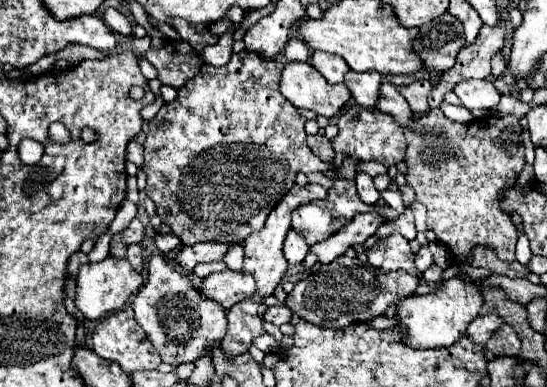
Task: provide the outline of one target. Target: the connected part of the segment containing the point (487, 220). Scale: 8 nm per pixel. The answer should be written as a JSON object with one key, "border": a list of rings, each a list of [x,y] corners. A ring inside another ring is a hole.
{"border":[[[440,108],[412,118],[408,128],[404,128],[404,136],[408,140],[404,158],[408,164],[406,182],[414,188],[418,202],[428,208],[428,228],[436,234],[436,240],[442,242],[460,260],[464,260],[478,244],[492,246],[500,260],[516,260],[514,246],[518,234],[510,216],[500,210],[500,200],[504,190],[516,184],[516,176],[524,166],[524,144],[520,134],[522,128],[516,116],[486,116],[478,118],[474,124],[458,124],[448,120]]]}

